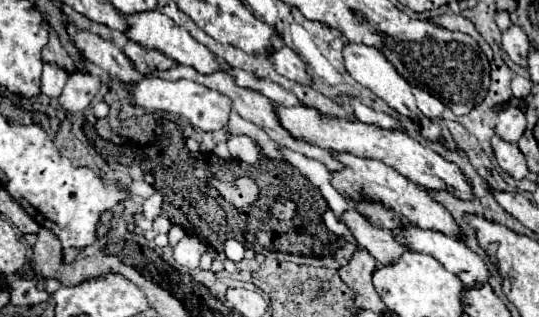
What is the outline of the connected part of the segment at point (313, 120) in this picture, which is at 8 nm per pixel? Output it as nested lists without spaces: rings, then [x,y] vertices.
[[[273,102],[273,106],[275,106],[275,114],[279,118],[279,124],[297,140],[309,142],[309,144],[325,148],[325,150],[343,150],[343,152],[351,152],[361,158],[381,160],[383,164],[395,168],[399,174],[403,174],[405,178],[409,178],[411,182],[415,182],[423,188],[447,190],[447,192],[459,196],[461,200],[471,198],[471,184],[455,164],[443,160],[437,152],[433,152],[431,148],[409,138],[401,130],[387,130],[387,128],[379,128],[375,124],[363,124],[359,120],[331,118],[331,116],[321,114],[313,106],[305,106],[305,104],[297,104],[297,106],[289,108],[289,106]]]

